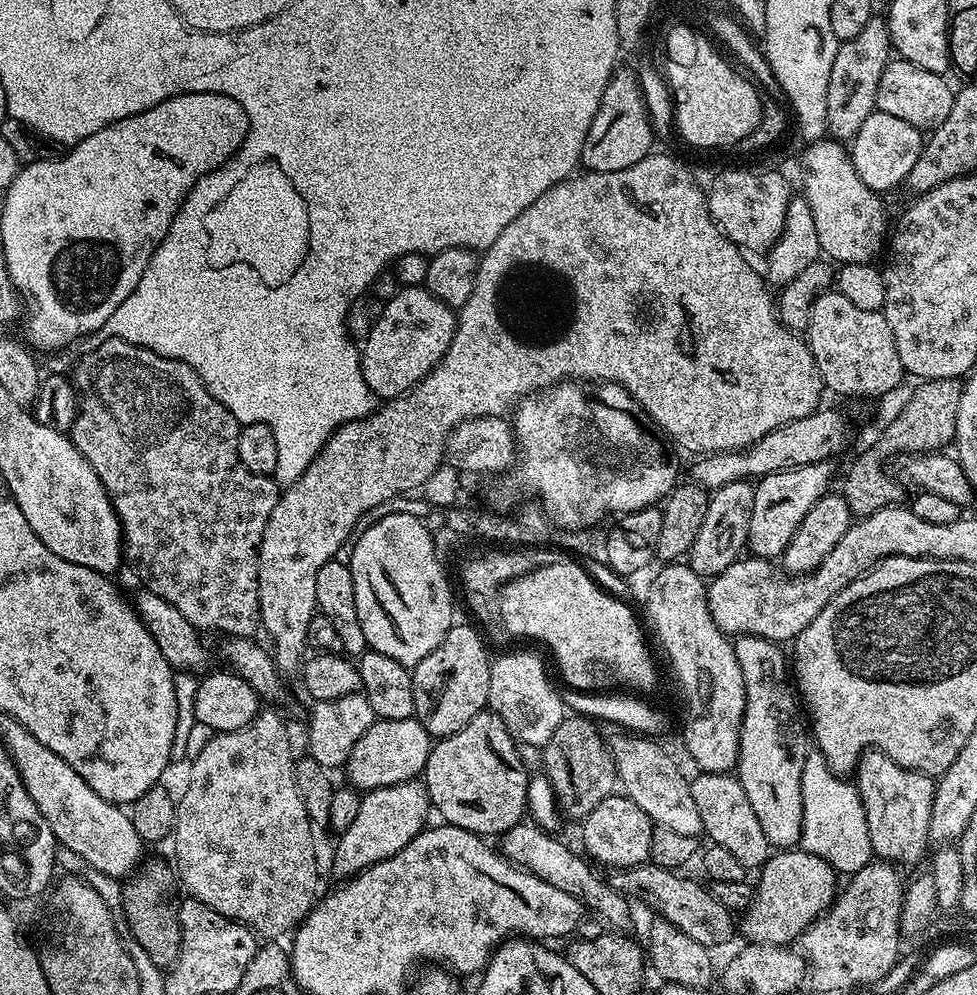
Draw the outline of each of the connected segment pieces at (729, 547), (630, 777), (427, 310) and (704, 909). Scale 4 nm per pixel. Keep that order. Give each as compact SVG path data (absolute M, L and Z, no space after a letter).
M735 480L715 489L708 499L706 518L702 518L702 530L694 538L690 553L690 566L699 576L711 578L741 559L748 542L750 530L750 510L754 504L754 486L745 480Z
M616 730L612 737L608 736L606 747L616 767L616 778L623 795L629 796L652 819L653 825L666 830L674 830L678 834L690 834L699 837L703 833L702 818L698 814L698 806L694 806L692 786L689 777L680 773L680 768L668 757L668 752L660 744L655 744L655 739L644 734L629 734L624 730Z
M401 287L394 298L390 298L384 304L382 314L378 322L374 322L374 330L362 342L360 348L360 365L362 374L366 378L366 386L370 386L373 397L387 402L404 396L416 384L421 384L438 366L440 359L446 354L450 342L456 333L457 313L446 302L442 302L434 294L430 294L427 288Z
M639 864L636 868L622 868L613 871L610 883L614 890L633 901L641 900L648 908L656 911L659 919L670 922L682 934L694 938L694 942L702 942L710 950L715 949L715 944L724 944L734 932L734 916L722 902L712 897L711 891L692 880L680 876L679 871L671 868L660 868L657 864Z

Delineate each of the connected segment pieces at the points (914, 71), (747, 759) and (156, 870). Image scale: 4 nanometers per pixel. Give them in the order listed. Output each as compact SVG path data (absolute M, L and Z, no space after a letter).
M889 59L878 82L877 109L921 130L936 128L950 118L950 106L954 106L954 88L944 79L941 73L922 70L922 66L914 66L909 60Z
M761 636L735 637L736 661L742 670L744 679L744 717L740 723L740 755L738 757L738 779L742 790L746 790L746 798L750 798L750 806L754 806L754 814L758 823L762 825L762 834L766 834L769 845L776 850L792 850L800 843L802 834L802 766L806 766L806 758L810 751L810 732L806 727L805 717L802 715L802 704L794 691L793 681L790 679L790 668L784 665L784 652L775 640L767 640Z
M145 859L136 872L123 881L124 909L128 919L128 929L138 942L138 946L142 946L142 950L146 950L146 954L149 956L150 962L154 962L154 966L168 970L175 964L180 953L180 900L178 895L176 896L178 877L170 867L169 861L167 864L164 860L147 860Z

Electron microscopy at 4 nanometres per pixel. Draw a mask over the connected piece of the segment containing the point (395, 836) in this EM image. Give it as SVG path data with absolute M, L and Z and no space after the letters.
M409 782L363 793L358 815L345 832L339 833L332 868L340 878L351 878L405 848L429 823L430 801L423 783Z

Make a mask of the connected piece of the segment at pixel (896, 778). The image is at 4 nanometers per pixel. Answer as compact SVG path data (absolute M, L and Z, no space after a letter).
M879 750L865 751L854 769L854 783L866 810L873 857L893 865L916 864L930 848L930 810L936 797L936 780L924 772L904 768Z

